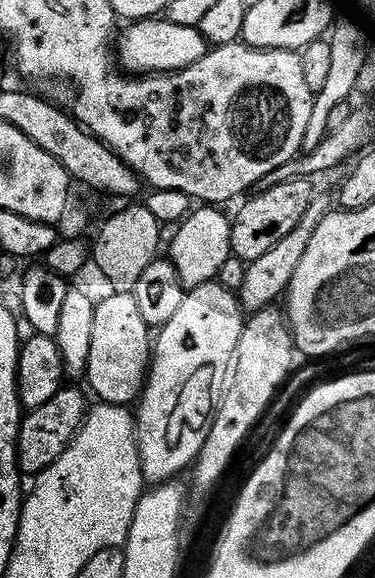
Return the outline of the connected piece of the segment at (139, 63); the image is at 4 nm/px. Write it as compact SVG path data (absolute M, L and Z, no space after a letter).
M151 17L136 19L125 24L126 28L119 30L116 35L116 63L126 73L169 73L183 71L188 65L200 61L208 50L208 44L197 27L176 25L171 19L165 17Z

